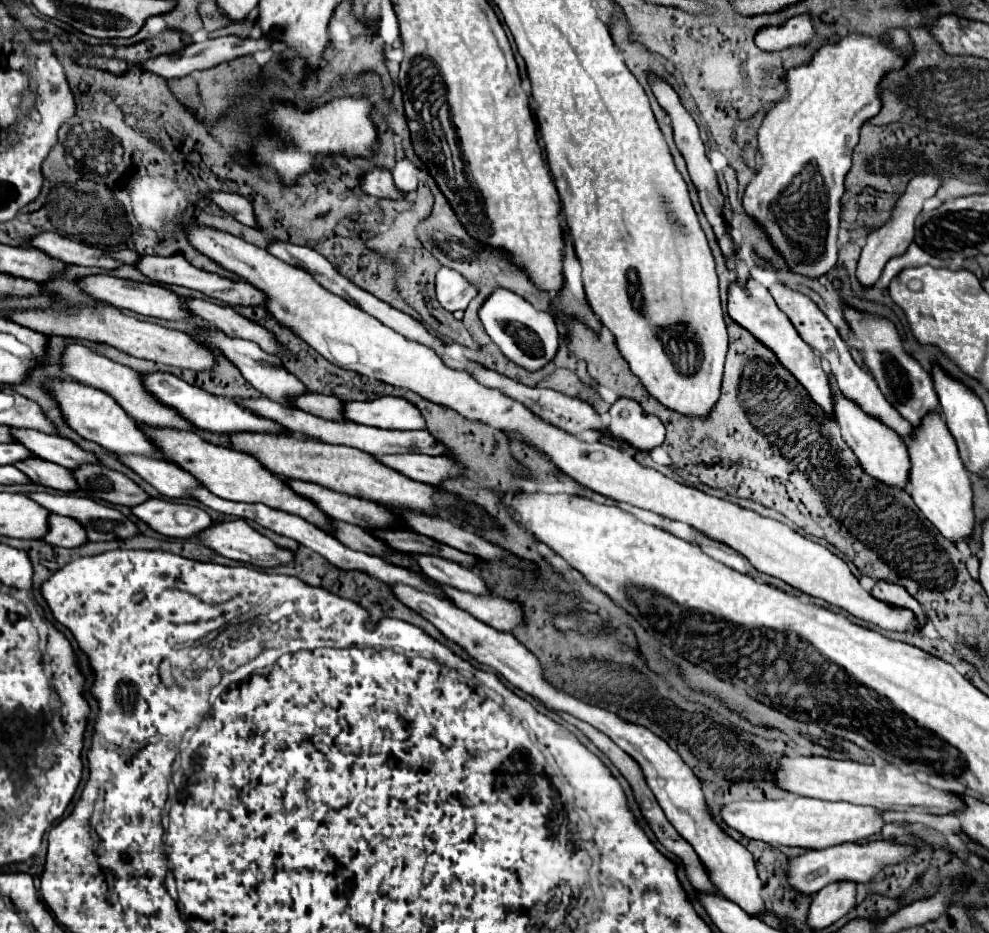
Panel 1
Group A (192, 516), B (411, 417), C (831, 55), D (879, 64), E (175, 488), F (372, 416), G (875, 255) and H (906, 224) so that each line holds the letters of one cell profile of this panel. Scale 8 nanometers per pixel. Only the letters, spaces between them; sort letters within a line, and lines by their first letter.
A
B F
C D
E
G H

